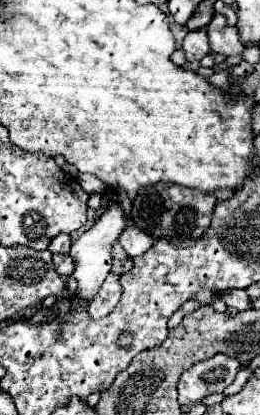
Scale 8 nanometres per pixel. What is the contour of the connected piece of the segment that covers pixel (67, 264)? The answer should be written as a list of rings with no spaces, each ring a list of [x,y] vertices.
[[[56,254],[56,256],[52,258],[52,262],[54,262],[54,268],[56,268],[56,272],[58,272],[60,276],[70,276],[70,274],[72,274],[74,260],[72,260],[70,256],[60,256],[60,254]]]

